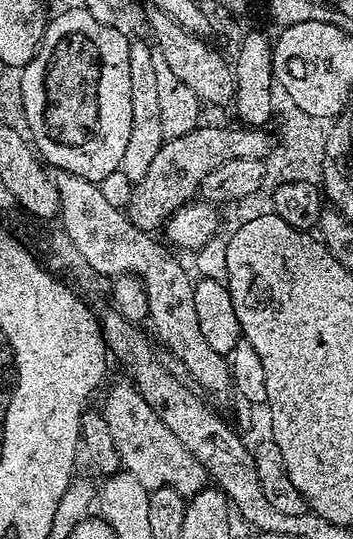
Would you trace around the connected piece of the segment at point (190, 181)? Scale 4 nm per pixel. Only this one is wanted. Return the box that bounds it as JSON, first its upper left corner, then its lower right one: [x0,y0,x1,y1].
[128,124,276,232]

